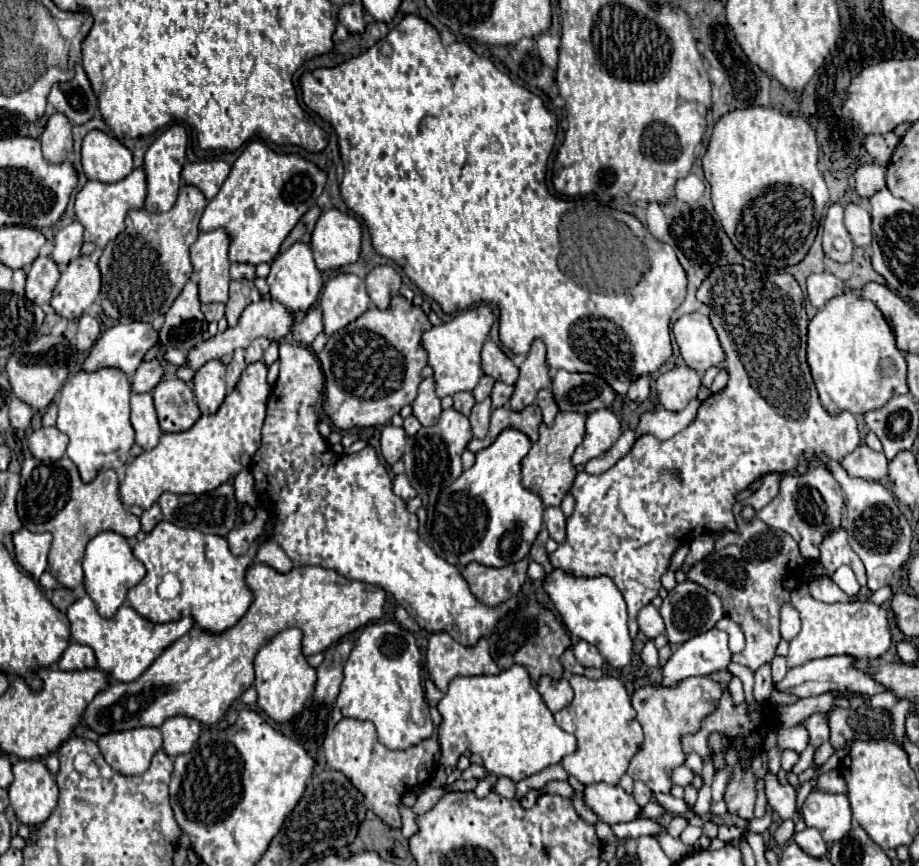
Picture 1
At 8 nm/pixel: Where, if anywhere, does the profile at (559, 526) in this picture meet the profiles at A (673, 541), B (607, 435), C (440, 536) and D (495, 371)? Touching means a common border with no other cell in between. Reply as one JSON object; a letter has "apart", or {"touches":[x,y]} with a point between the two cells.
{"A":{"touches":[566,532]},"B":"apart","C":{"touches":[542,516]},"D":"apart"}

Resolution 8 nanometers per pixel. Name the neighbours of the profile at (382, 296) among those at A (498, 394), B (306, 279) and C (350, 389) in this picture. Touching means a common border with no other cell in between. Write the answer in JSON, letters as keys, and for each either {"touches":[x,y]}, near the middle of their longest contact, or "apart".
{"A":"apart","B":"apart","C":{"touches":[387,306]}}

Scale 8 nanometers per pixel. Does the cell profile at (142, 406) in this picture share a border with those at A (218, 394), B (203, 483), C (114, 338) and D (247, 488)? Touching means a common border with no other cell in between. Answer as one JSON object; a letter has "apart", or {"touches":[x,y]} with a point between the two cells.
{"A":"apart","B":{"touches":[156,445]},"C":"apart","D":"apart"}

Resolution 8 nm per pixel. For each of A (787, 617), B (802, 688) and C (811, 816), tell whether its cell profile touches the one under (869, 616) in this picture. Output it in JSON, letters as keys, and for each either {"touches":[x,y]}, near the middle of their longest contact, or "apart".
{"A":{"touches":[799,619]},"B":{"touches":[822,657]},"C":"apart"}

